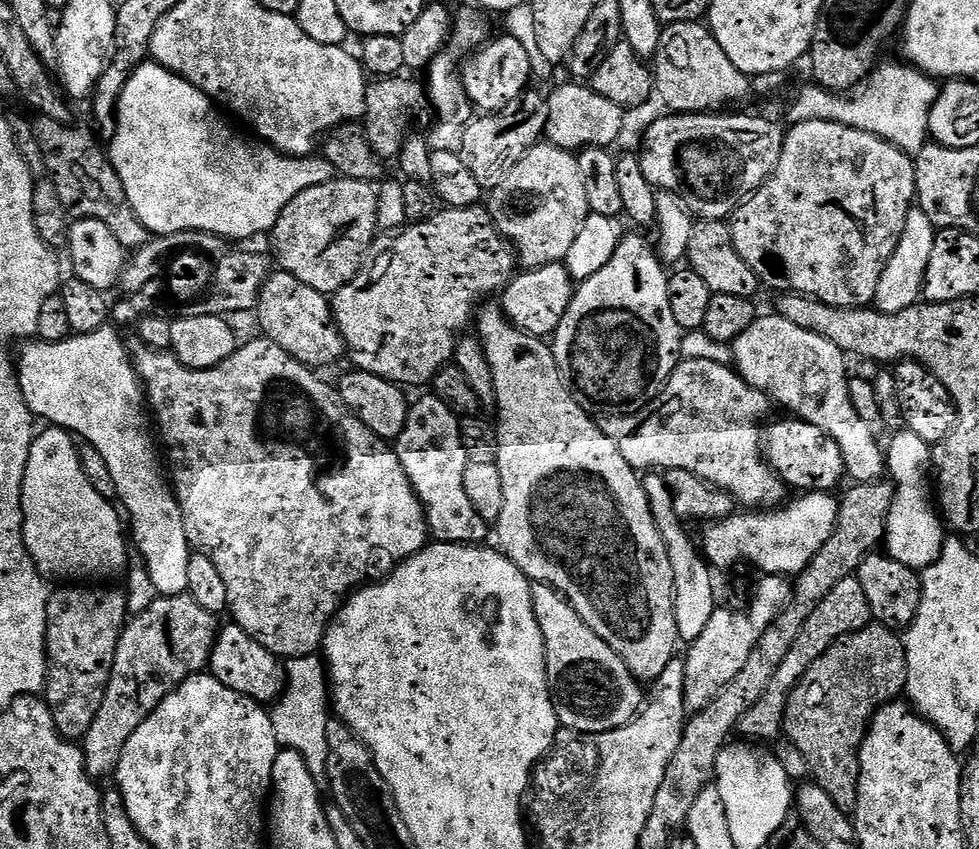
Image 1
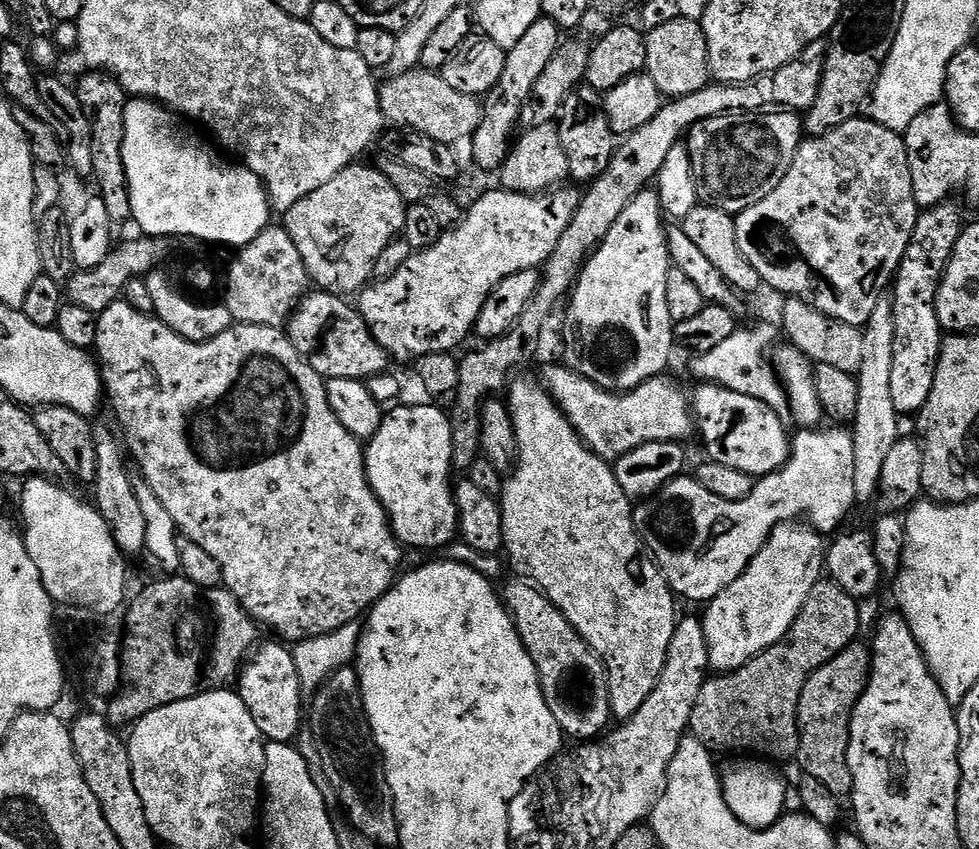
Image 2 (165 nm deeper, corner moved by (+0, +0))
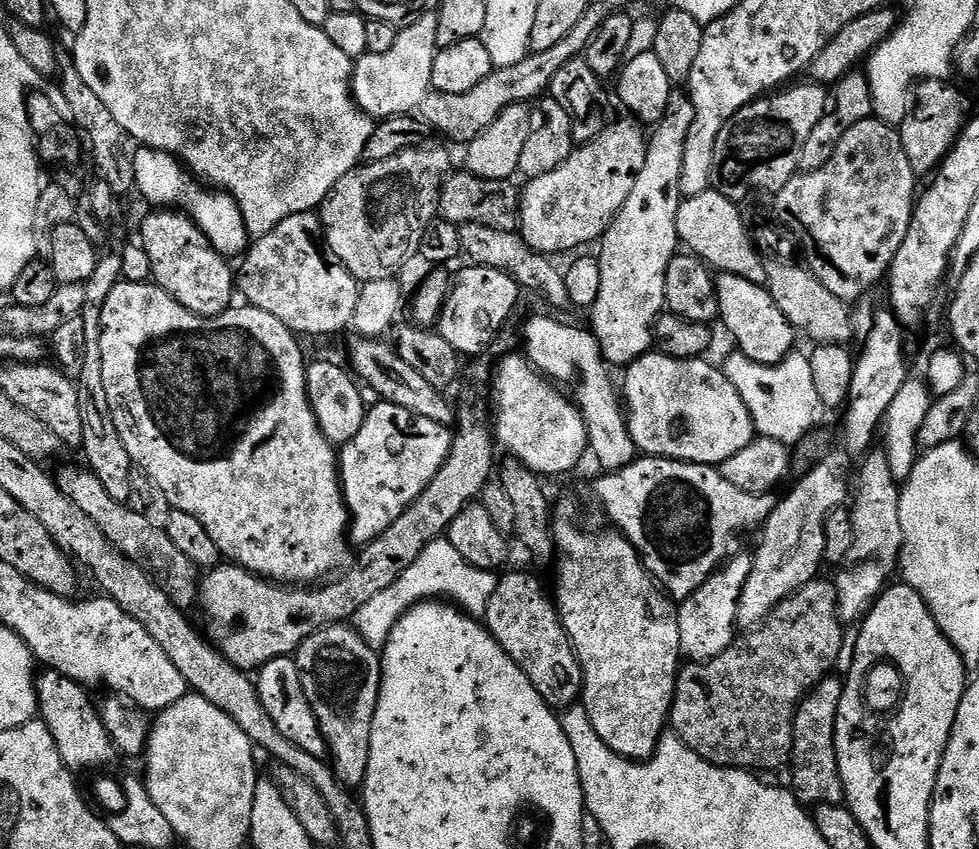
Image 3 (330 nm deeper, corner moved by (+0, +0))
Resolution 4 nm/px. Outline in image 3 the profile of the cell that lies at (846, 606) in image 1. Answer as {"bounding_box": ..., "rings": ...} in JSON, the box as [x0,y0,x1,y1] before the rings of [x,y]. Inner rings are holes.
{"bounding_box":[670,578,846,773],"rings":[[[817,578],[811,580],[806,586],[802,586],[790,598],[783,600],[770,615],[765,618],[764,623],[745,631],[731,646],[722,654],[718,654],[713,660],[703,662],[688,662],[681,667],[676,678],[676,689],[672,699],[672,710],[670,713],[671,731],[681,740],[694,754],[698,754],[706,762],[717,764],[719,768],[742,768],[745,770],[755,770],[757,773],[772,772],[775,768],[780,768],[789,763],[792,758],[792,720],[796,716],[796,708],[801,700],[812,691],[812,687],[818,682],[822,682],[825,676],[833,671],[832,668],[840,660],[840,651],[844,648],[844,631],[846,625],[838,614],[838,594],[836,585],[831,579]]]}

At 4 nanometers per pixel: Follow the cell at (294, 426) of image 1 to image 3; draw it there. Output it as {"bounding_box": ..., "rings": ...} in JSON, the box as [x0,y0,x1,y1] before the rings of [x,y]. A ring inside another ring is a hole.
{"bounding_box":[100,282,350,586],"rings":[[[155,282],[116,284],[114,290],[110,290],[110,298],[106,298],[106,306],[102,306],[100,319],[102,386],[106,390],[106,399],[110,402],[114,426],[118,426],[118,434],[122,434],[122,446],[126,446],[133,465],[139,471],[141,468],[156,483],[157,490],[164,495],[161,497],[171,504],[175,511],[194,514],[194,518],[198,518],[198,522],[206,526],[210,538],[214,538],[225,561],[278,584],[312,586],[339,573],[350,560],[350,517],[344,501],[344,492],[340,489],[338,452],[322,434],[318,418],[314,418],[314,410],[308,397],[306,359],[304,360],[304,352],[300,349],[301,341],[296,333],[282,326],[282,322],[278,322],[274,314],[266,314],[266,310],[243,307],[233,306],[214,318],[202,318],[198,314],[190,314],[186,306],[174,302],[174,298],[170,298],[170,294],[166,294],[166,290],[159,288]]]}

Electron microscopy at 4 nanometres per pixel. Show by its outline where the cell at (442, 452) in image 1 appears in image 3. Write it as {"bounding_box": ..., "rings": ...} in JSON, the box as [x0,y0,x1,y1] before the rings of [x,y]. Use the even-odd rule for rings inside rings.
{"bounding_box":[338,402,453,546],"rings":[[[376,402],[367,409],[362,430],[354,434],[349,444],[343,445],[338,452],[340,466],[340,489],[344,492],[344,501],[350,517],[350,540],[353,545],[363,546],[374,542],[390,526],[390,522],[398,522],[398,514],[402,514],[434,482],[434,474],[442,470],[446,458],[450,454],[453,433],[449,425],[430,422],[430,418],[422,418],[410,410],[402,410],[402,406],[387,402]]]}

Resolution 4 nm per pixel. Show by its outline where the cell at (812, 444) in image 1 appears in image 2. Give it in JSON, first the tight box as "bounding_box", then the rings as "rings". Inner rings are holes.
{"bounding_box":[691,383,790,478],"rings":[[[701,383],[696,396],[691,397],[698,436],[704,439],[708,460],[722,462],[733,470],[742,470],[754,478],[768,476],[788,460],[790,451],[790,432],[784,429],[785,421],[758,398],[748,398],[746,394],[721,388],[717,384]]]}

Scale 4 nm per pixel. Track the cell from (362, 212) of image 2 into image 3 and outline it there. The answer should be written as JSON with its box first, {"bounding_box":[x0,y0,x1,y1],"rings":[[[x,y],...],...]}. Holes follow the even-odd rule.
{"bounding_box":[318,142,453,283],"rings":[[[431,142],[394,154],[394,158],[356,167],[338,181],[318,209],[327,251],[363,283],[395,277],[396,271],[419,253],[422,230],[437,219],[440,192],[453,168],[451,154]]]}

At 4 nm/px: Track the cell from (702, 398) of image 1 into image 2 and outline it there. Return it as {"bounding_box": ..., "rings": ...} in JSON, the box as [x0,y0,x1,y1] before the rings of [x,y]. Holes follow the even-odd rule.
{"bounding_box":[542,363,694,462],"rings":[[[559,363],[552,364],[545,370],[544,376],[542,375],[542,383],[559,408],[564,411],[576,433],[581,436],[591,452],[598,454],[598,458],[614,462],[618,458],[630,454],[630,450],[638,450],[638,446],[643,444],[670,442],[671,440],[684,442],[687,441],[686,438],[691,432],[693,435],[694,413],[689,393],[684,393],[674,381],[667,380],[667,375],[661,374],[652,380],[642,382],[642,386],[629,392],[607,392],[606,389],[590,382],[590,378],[582,378],[582,374],[569,368],[567,363]]]}

